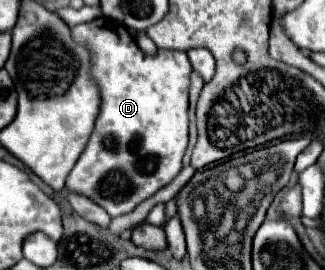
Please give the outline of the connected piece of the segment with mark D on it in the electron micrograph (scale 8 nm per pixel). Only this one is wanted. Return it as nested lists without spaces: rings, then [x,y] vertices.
[[[99,16],[93,22],[85,22],[73,28],[73,40],[89,48],[89,72],[91,80],[101,92],[101,112],[95,120],[93,136],[79,156],[77,164],[65,180],[65,192],[81,194],[115,218],[129,214],[139,202],[153,196],[159,188],[169,184],[181,170],[181,158],[189,140],[189,74],[191,64],[181,50],[157,50],[155,56],[145,54],[137,42],[131,38],[125,24]]]

